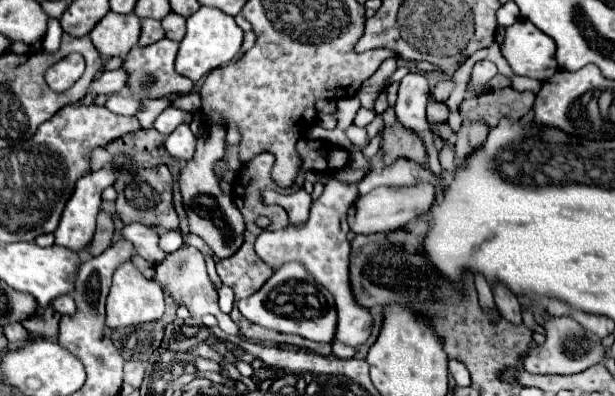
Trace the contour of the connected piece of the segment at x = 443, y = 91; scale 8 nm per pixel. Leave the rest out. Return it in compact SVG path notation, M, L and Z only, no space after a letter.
M452 78L441 81L439 82L439 84L437 84L437 86L435 86L435 90L433 90L431 98L433 98L435 102L445 102L445 100L449 98L449 95L453 90L453 88L454 88L454 81Z

